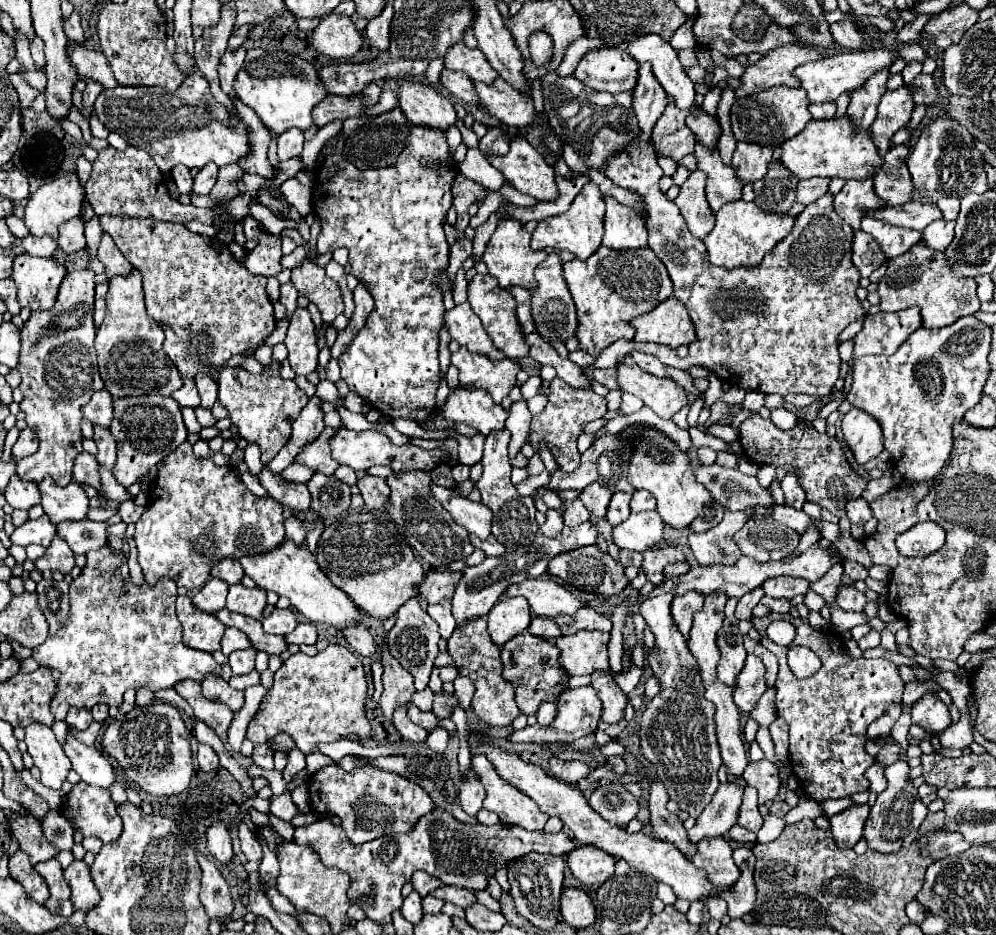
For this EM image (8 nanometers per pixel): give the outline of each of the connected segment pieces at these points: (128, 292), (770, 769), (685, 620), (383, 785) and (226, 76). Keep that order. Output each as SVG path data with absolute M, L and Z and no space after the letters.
M132 269L128 277L112 277L106 293L106 317L96 331L96 351L100 377L114 399L144 393L172 395L182 387L182 375L164 353L162 341L164 333L160 323L146 313L140 271Z
M764 759L760 763L748 763L742 777L744 777L746 785L750 785L758 791L758 803L766 803L766 801L774 799L780 789L778 769L768 759Z
M684 593L672 601L672 617L684 637L688 637L688 631L692 627L692 615L694 611L700 611L704 605L702 593Z
M336 763L310 775L310 805L318 813L332 813L342 819L342 829L354 845L362 845L382 835L408 833L416 821L434 809L430 795L414 781L376 767L344 771Z
M244 47L236 49L236 51L226 51L224 57L220 57L220 69L218 69L218 75L220 75L220 85L222 85L222 91L226 95L232 95L234 89L232 89L232 83L234 83L234 77L236 73L240 71L242 63L244 63Z

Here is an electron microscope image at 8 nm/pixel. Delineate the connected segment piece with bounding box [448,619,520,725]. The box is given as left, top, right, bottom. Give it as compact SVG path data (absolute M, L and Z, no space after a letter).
M486 619L468 621L468 625L464 625L464 629L456 629L454 635L448 639L448 653L456 661L458 673L472 677L472 681L476 685L476 693L472 699L474 713L488 725L510 725L520 715L520 709L514 701L512 685L502 679L500 647L492 643L492 639L486 631Z

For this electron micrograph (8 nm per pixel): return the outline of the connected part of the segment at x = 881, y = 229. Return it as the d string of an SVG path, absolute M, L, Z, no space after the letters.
M864 217L862 219L862 229L866 233L870 233L880 243L880 247L886 253L888 259L898 257L898 255L904 255L922 237L914 229L894 227L894 225L888 225L888 223L880 221L880 219L874 219L874 217Z

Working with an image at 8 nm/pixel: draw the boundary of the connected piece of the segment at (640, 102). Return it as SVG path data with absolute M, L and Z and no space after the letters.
M640 65L638 85L634 93L634 111L640 121L640 129L644 139L648 139L650 131L654 129L658 117L666 107L666 93L660 89L656 77L652 77L652 65Z

